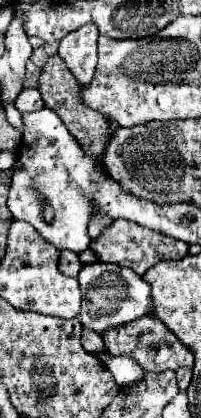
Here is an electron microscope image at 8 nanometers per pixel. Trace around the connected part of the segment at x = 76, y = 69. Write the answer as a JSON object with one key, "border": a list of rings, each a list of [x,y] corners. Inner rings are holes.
{"border":[[[88,23],[80,27],[76,33],[66,35],[58,47],[58,55],[64,59],[70,73],[82,85],[90,83],[94,77],[96,41],[98,41],[98,29],[92,23]]]}

